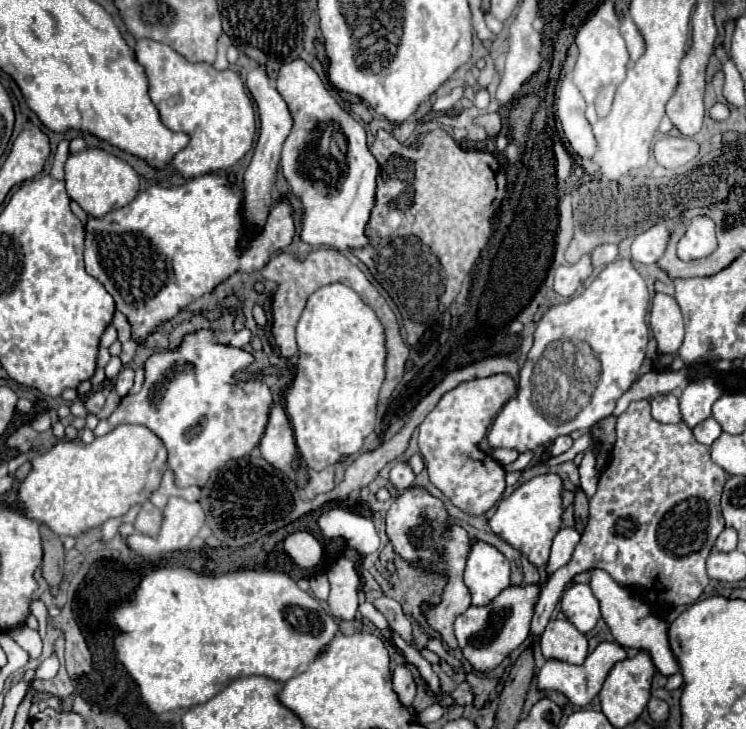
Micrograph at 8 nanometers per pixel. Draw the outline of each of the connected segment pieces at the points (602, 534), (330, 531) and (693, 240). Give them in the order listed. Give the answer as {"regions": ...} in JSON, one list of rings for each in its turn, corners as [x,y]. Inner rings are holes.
{"regions":[[[[648,400],[632,402],[628,410],[618,416],[612,460],[600,476],[596,494],[590,498],[588,526],[574,550],[574,556],[566,566],[552,574],[540,594],[530,626],[532,642],[528,644],[528,648],[532,648],[536,638],[544,632],[572,576],[590,572],[594,568],[604,570],[624,588],[638,588],[652,608],[668,604],[688,606],[696,602],[708,584],[704,562],[710,556],[718,534],[724,530],[724,518],[720,516],[720,494],[724,482],[726,472],[710,460],[710,446],[696,442],[692,430],[684,422],[662,424],[652,418]]],[[[332,508],[318,518],[318,526],[326,538],[342,536],[348,546],[352,546],[362,556],[372,554],[380,548],[378,532],[372,524],[372,518],[364,518],[342,508]]],[[[694,218],[684,238],[678,242],[678,256],[682,260],[694,260],[708,256],[714,248],[716,248],[714,222],[708,218]]]]}

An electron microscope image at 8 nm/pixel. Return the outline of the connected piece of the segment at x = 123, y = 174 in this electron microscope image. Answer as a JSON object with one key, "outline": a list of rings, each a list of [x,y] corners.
{"outline":[[[84,150],[80,154],[68,156],[66,160],[66,190],[68,196],[78,202],[78,206],[88,216],[106,216],[114,208],[126,206],[140,192],[140,178],[124,160],[104,152],[104,150]]]}

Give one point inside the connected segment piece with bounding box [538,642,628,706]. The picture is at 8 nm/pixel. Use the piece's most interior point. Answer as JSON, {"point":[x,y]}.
{"point":[581,683]}

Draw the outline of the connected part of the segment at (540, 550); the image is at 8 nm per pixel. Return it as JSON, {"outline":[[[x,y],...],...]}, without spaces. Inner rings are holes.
{"outline":[[[542,474],[520,484],[510,498],[500,500],[494,516],[488,520],[492,530],[512,548],[522,552],[530,564],[546,564],[548,546],[562,526],[562,478],[558,474]]]}

